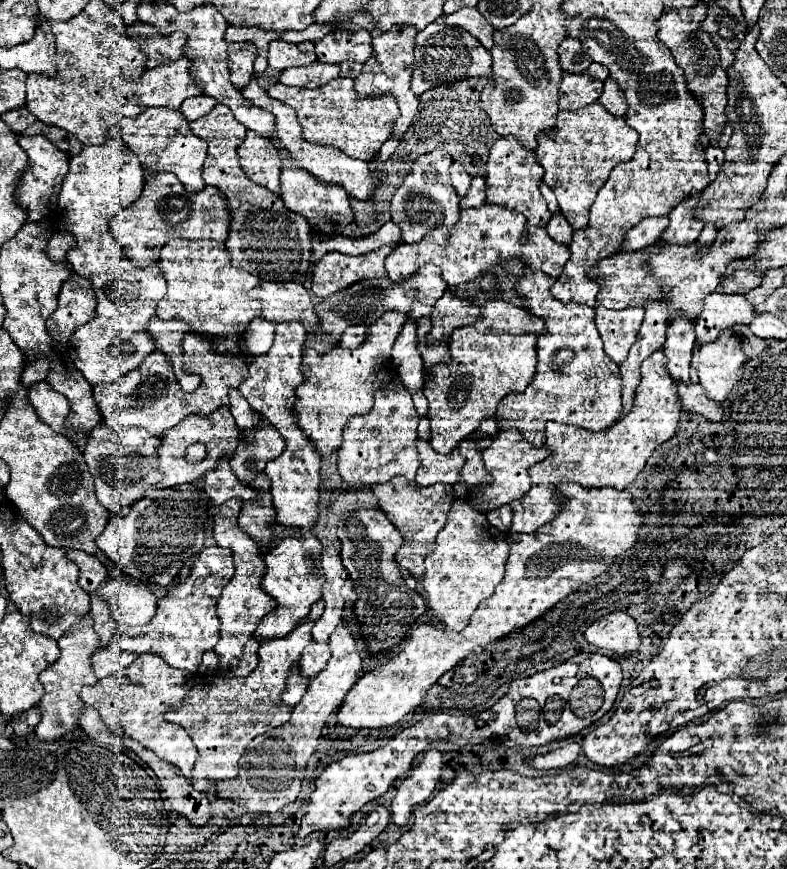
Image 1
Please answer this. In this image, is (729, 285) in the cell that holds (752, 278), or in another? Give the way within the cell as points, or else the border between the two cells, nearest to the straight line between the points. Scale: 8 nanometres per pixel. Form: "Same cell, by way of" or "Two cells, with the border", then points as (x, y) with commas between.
Same cell, by way of (740, 281)

